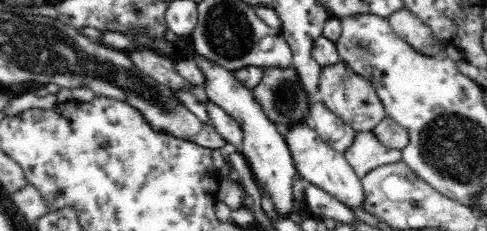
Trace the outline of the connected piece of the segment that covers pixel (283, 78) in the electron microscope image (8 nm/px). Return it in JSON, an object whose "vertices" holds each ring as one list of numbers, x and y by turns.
{"vertices":[[293,65,287,68,263,68,261,82,251,91,282,135,293,123,309,121,309,96,302,90]]}

